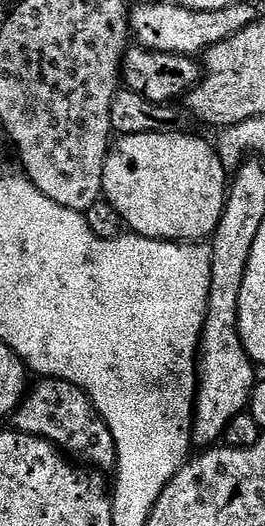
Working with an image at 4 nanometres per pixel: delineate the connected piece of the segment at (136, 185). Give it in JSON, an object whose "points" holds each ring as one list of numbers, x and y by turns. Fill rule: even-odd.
{"points":[[173,131,172,133,136,133,135,135,124,135,113,140,112,146,106,152,104,161,104,181,102,182,102,193,105,202,111,203,120,213,123,224,133,234,143,235,145,239,169,239,171,241,206,241,214,234,215,227,220,225,222,214,226,208,226,197,228,194,228,168,222,164,222,158,218,155,215,144,206,139,201,139,198,135,190,135,186,131],[202,199,210,199,210,223,202,227]]}

